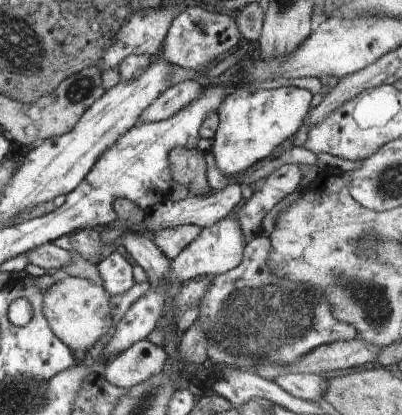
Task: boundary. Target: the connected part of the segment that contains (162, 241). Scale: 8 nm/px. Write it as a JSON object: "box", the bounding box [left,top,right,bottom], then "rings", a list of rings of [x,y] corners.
{"box":[149,224,203,260],"rings":[[[182,224],[178,227],[168,227],[160,231],[150,232],[149,236],[153,242],[161,249],[162,253],[173,260],[178,257],[182,250],[196,239],[203,229],[194,224]]]}

